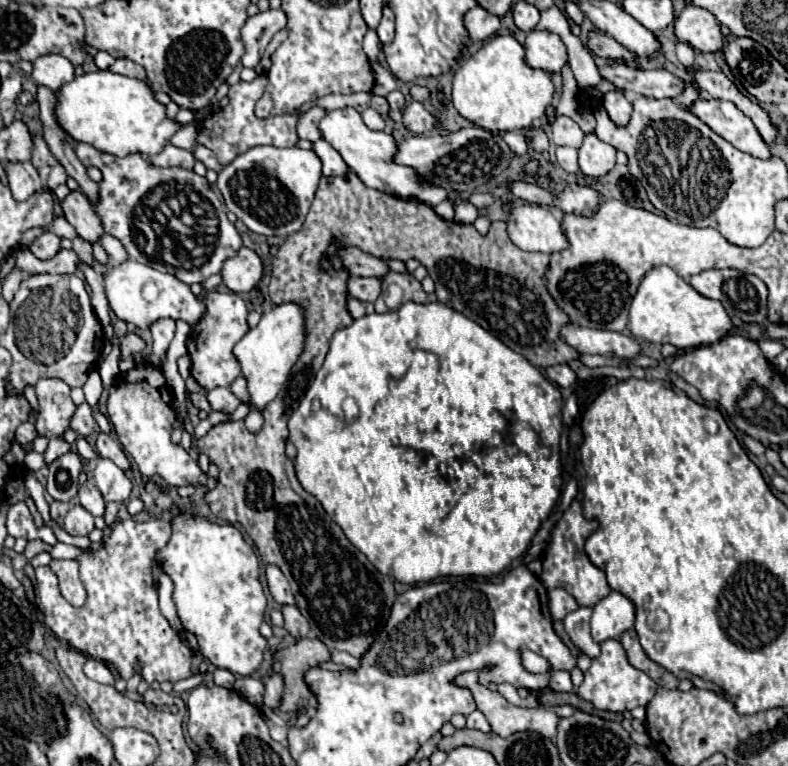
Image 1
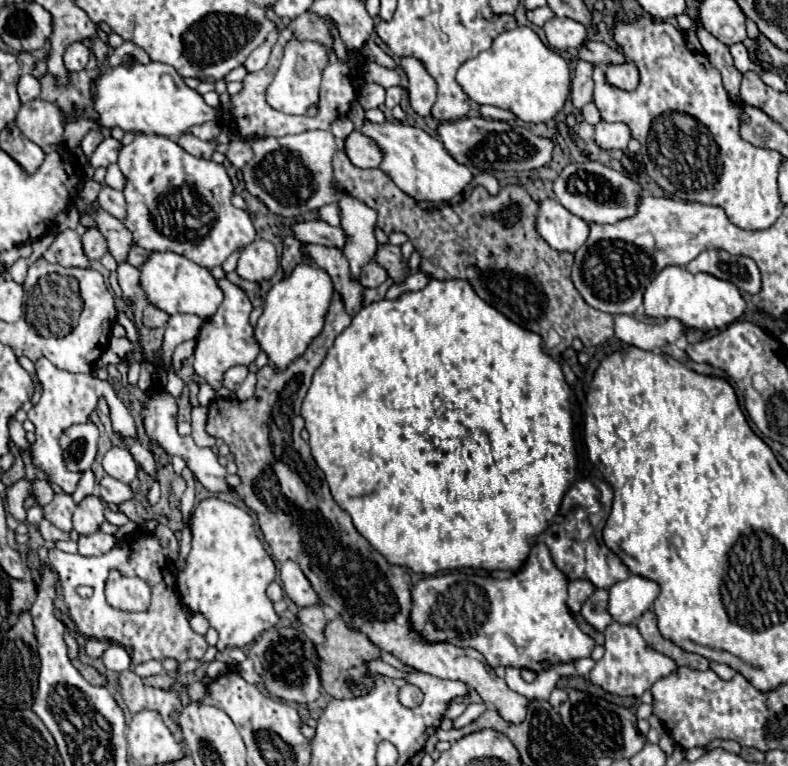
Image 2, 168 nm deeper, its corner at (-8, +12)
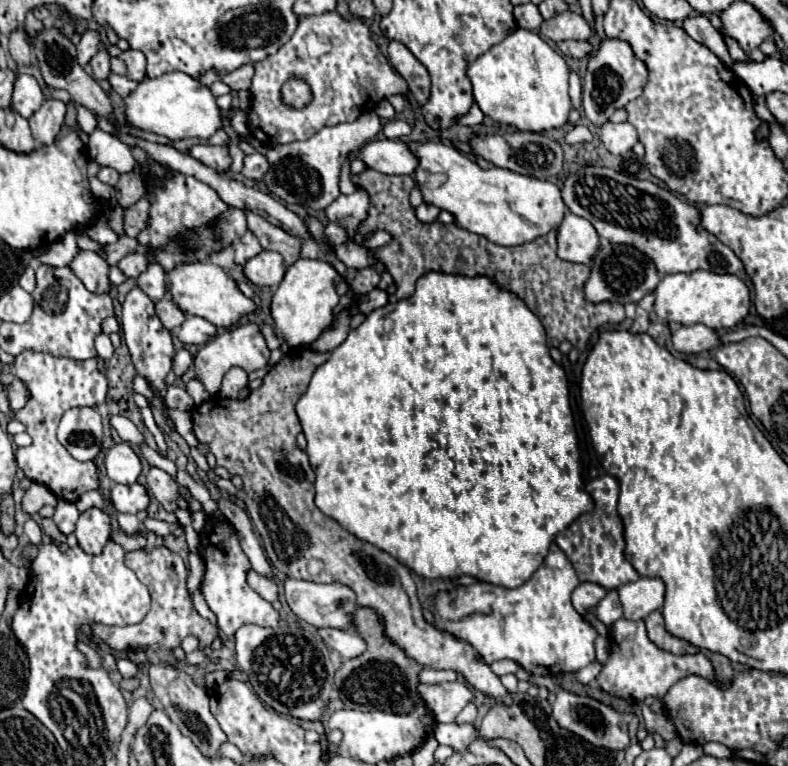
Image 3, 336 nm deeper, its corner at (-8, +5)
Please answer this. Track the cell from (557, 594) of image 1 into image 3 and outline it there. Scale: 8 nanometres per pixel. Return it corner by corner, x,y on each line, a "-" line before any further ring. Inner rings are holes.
581,583
571,595
571,603
577,613
585,615
587,611
595,609
595,605
605,597
605,593
607,591
603,587
599,587
597,583

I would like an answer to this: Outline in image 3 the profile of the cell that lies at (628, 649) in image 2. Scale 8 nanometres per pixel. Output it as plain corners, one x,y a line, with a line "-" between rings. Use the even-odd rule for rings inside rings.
619,619
609,627
611,633
611,651
607,661
603,663
601,673
597,675
597,685
613,697
621,697
625,701
645,701
645,697
663,697
671,685
679,679
695,673
707,677
715,683
713,665
705,655
673,655
661,651
653,645
645,633
643,621
627,621

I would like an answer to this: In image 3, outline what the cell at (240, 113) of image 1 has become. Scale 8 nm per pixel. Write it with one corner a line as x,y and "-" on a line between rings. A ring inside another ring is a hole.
323,13
323,15
309,15
309,17
299,17
295,35
291,41
287,41
275,55
269,55
267,59
255,63
255,75
253,75
253,85
251,85
251,109
249,109
249,131
255,139
259,139
263,145
287,145
295,141
309,139
315,135
321,127
327,125
339,125
347,121
355,121
361,113
371,111
381,99
387,99
391,95
405,95
407,93
407,83
393,71
389,65
387,57
381,55
379,47
373,43
369,29
365,27
363,19
351,19
345,21
337,13
-
299,75
307,79
307,83
313,89
313,101
305,109
289,109
281,101
281,85
291,77

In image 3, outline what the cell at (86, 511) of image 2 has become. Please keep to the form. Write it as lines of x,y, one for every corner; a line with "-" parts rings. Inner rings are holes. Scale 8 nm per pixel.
87,509
79,515
79,521
75,525
75,537
87,553
101,553
103,545
109,541
109,535
111,523
109,515
103,509

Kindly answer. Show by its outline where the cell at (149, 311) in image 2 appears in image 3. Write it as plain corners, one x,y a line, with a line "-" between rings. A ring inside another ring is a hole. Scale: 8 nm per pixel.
163,297
157,305
155,305
155,311
163,323
163,327
167,327
169,331
173,331
175,327
179,327
183,321
185,321
185,315
181,309
177,309
171,301
171,297

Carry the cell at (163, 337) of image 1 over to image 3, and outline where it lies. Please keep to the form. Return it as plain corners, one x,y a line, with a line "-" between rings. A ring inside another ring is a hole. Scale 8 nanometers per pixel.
187,317
185,323
181,325
177,339
183,345
203,345
217,333
217,327
205,321
203,317

